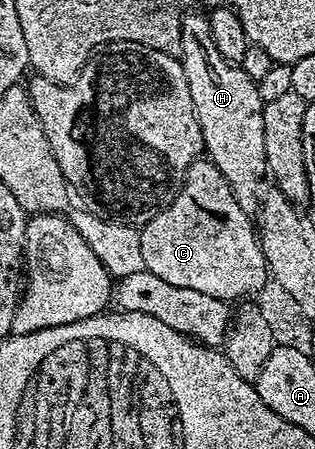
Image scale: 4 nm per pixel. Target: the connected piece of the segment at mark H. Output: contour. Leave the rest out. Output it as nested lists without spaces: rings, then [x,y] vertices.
[[[206,17],[182,19],[183,31],[179,37],[177,57],[179,63],[185,68],[185,81],[189,84],[189,96],[193,98],[193,112],[197,116],[197,124],[201,128],[203,137],[203,149],[206,157],[225,176],[237,204],[248,216],[256,213],[261,202],[261,189],[259,181],[267,174],[267,161],[265,160],[265,116],[263,115],[264,102],[259,95],[256,82],[238,65],[226,62],[217,52],[217,46],[213,44],[211,29]]]

